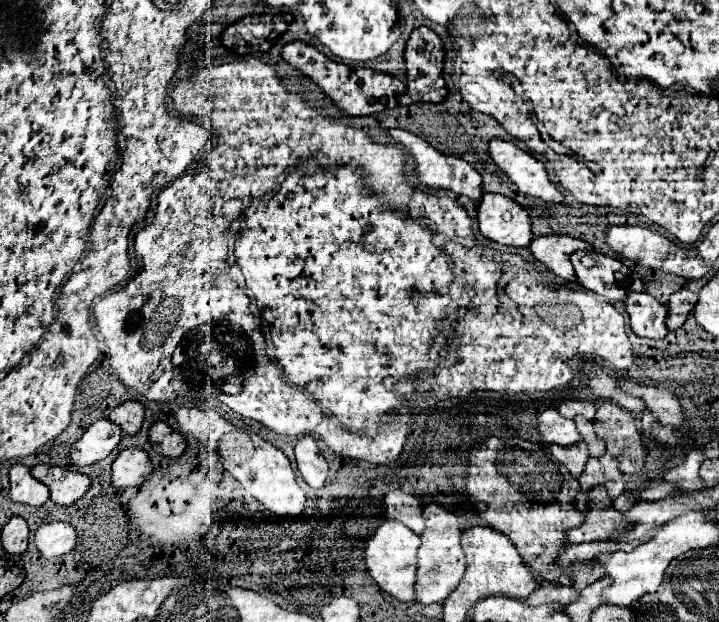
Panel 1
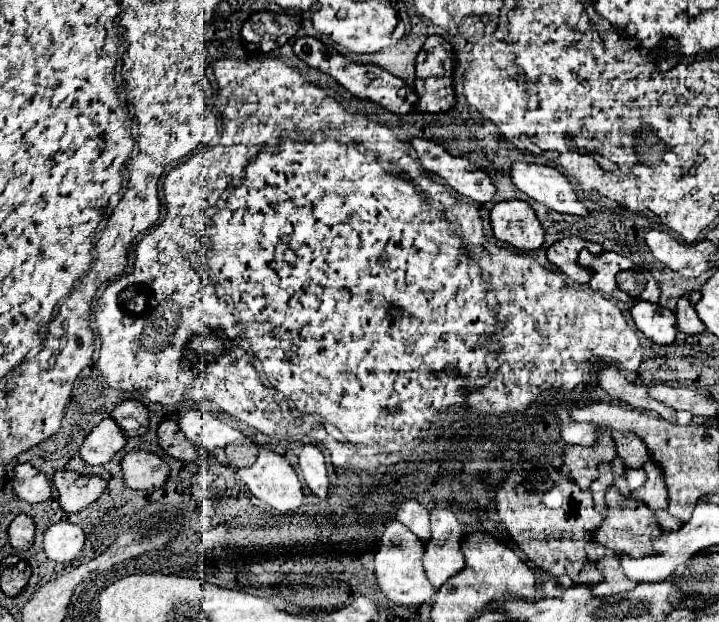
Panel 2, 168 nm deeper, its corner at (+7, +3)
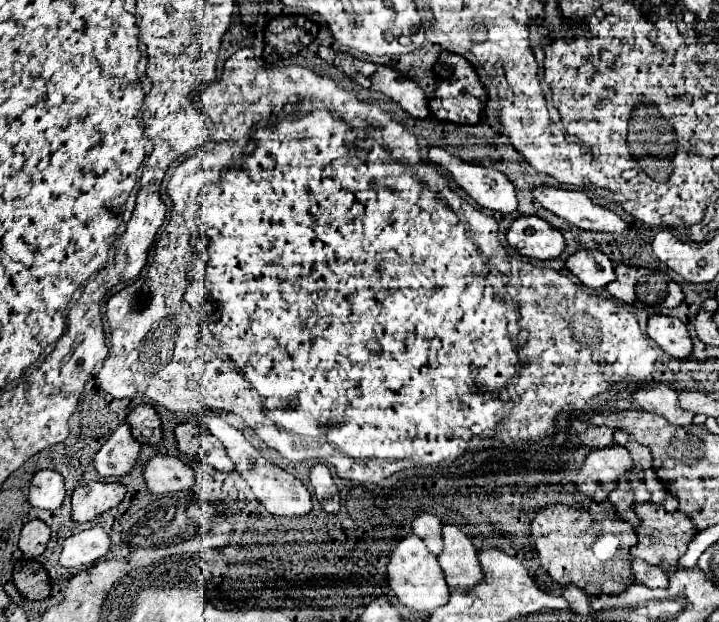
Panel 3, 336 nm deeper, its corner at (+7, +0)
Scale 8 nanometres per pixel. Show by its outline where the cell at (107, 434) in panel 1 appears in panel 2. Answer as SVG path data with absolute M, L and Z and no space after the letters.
M104 418L84 438L80 446L80 458L90 466L106 464L124 444L126 444L126 438L118 428L118 424L112 418Z

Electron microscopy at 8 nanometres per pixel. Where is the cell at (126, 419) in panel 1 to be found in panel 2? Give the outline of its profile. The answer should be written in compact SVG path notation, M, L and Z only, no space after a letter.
M124 400L124 402L120 402L120 404L110 412L110 418L116 420L118 424L120 424L120 420L126 418L126 416L134 418L134 420L140 424L140 430L136 430L136 434L142 434L142 432L148 428L148 410L146 410L146 406L144 406L142 402L138 402L138 400Z

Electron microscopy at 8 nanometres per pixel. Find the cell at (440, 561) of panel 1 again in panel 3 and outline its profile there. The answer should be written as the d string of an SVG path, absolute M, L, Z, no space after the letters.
M444 525L444 553L438 557L450 589L472 589L484 577L478 549L456 525Z

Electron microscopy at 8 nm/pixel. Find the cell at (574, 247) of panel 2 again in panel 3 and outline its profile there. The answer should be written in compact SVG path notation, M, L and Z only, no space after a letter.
M582 249L566 261L566 267L590 289L602 289L608 283L616 281L614 263L600 251Z

